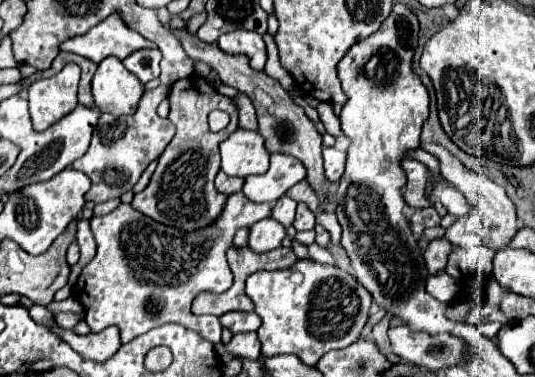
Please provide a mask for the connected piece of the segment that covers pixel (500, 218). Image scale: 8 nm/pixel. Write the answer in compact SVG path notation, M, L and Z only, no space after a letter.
M420 143L420 149L432 153L438 163L440 163L440 173L442 177L452 183L464 197L466 201L470 203L470 215L466 217L460 217L456 219L448 229L446 229L446 239L456 245L456 247L468 247L476 241L484 243L486 247L494 249L494 251L500 251L502 247L506 247L512 237L516 235L518 227L516 227L516 209L514 209L514 203L508 199L506 191L496 185L494 181L486 179L486 177L480 177L478 173L466 169L458 159L454 159L442 145L436 145L436 143Z

